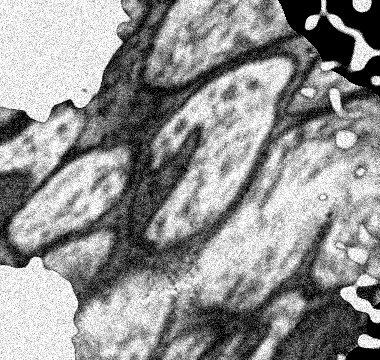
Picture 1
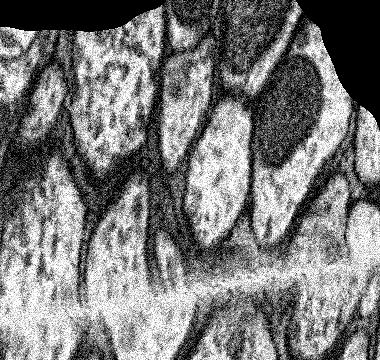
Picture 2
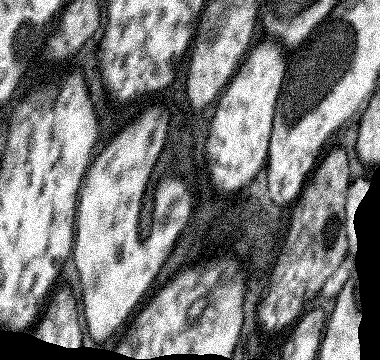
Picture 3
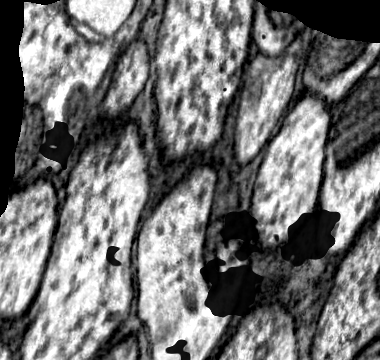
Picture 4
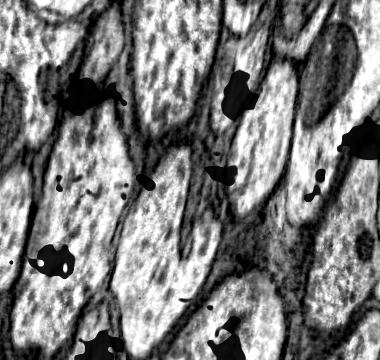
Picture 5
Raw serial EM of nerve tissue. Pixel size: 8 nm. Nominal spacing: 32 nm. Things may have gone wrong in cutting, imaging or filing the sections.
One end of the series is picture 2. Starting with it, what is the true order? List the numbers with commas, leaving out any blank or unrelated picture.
2, 3, 4, 5, 1

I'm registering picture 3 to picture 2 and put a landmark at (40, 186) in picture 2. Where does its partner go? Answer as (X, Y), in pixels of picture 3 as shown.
(54, 107)

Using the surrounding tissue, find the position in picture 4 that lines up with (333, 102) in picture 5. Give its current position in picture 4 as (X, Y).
(369, 143)

